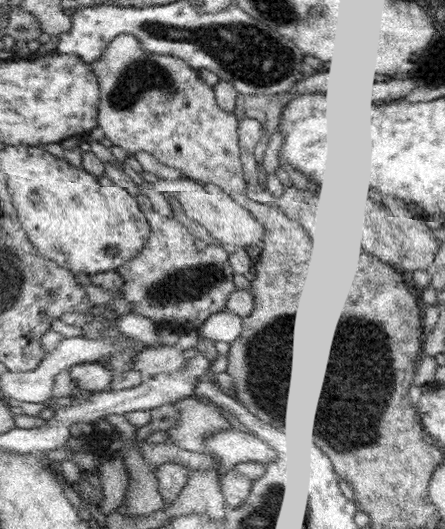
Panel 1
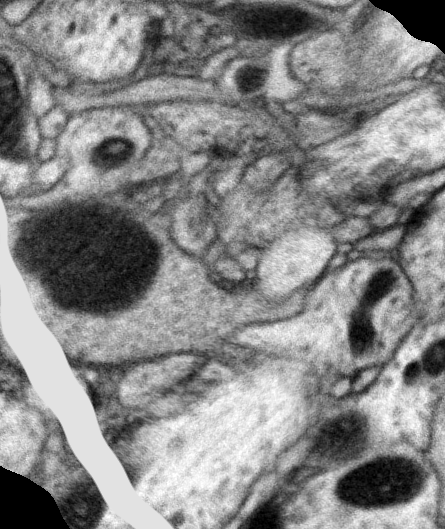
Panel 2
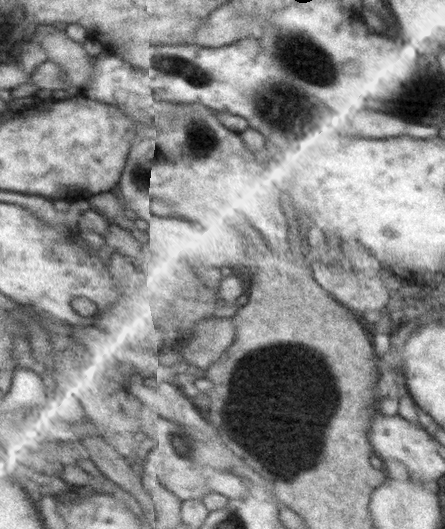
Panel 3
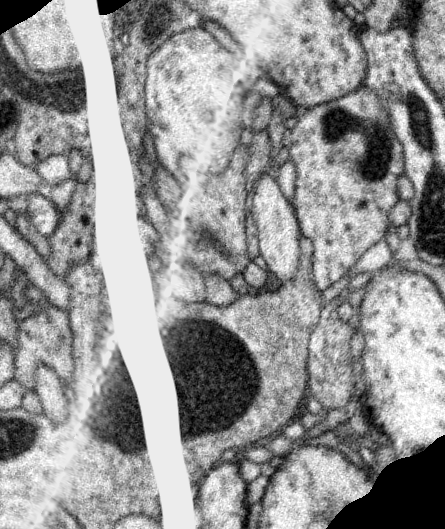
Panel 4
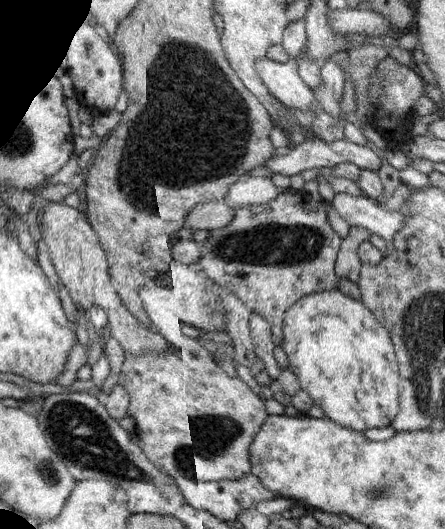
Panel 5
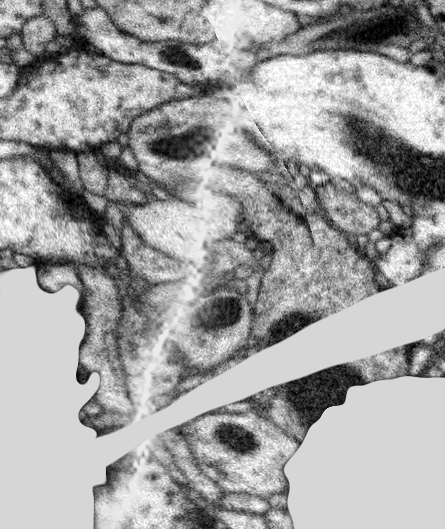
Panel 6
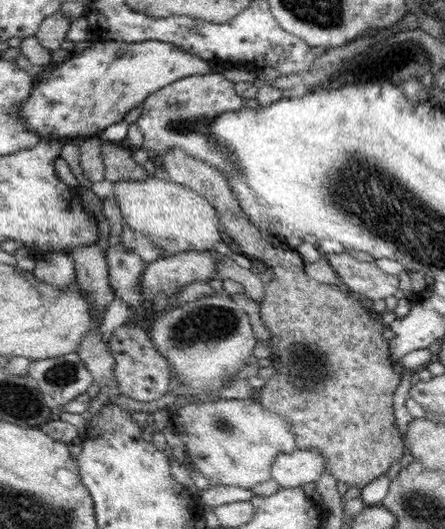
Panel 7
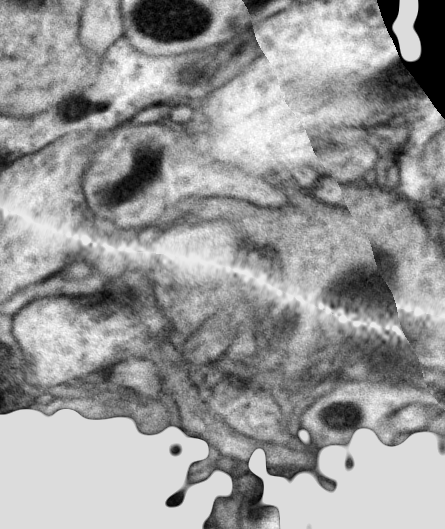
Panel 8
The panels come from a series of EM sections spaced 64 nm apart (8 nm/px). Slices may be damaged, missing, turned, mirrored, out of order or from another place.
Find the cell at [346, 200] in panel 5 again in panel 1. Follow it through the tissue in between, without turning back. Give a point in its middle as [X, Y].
[33, 387]

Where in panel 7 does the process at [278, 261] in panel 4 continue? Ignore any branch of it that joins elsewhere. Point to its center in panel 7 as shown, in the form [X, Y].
[173, 216]

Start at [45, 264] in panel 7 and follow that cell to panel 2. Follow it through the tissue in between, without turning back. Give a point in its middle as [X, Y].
[315, 129]

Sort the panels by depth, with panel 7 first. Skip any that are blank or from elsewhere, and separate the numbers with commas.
7, 6, 8, 2, 3, 4, 1, 5

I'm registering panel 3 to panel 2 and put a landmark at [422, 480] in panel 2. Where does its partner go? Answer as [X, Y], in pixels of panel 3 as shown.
[280, 27]

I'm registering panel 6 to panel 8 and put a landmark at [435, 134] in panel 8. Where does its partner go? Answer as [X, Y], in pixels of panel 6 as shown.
[437, 237]

